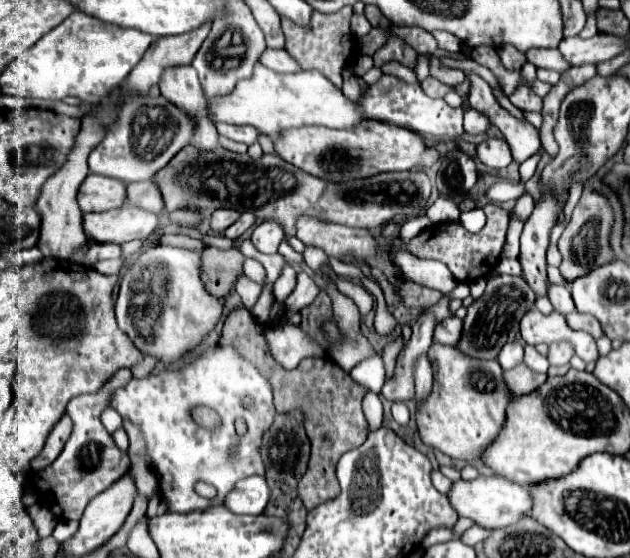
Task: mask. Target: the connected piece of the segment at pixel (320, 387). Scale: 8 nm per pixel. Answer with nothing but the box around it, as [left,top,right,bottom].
[221,310,369,510]

